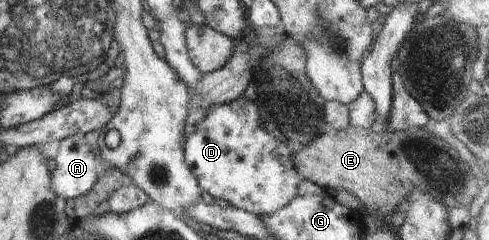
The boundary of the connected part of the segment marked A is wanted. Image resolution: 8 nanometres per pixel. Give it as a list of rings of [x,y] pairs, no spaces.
[[[84,133],[59,141],[56,169],[52,171],[52,191],[62,199],[76,200],[86,195],[98,181],[100,158],[92,151]]]

